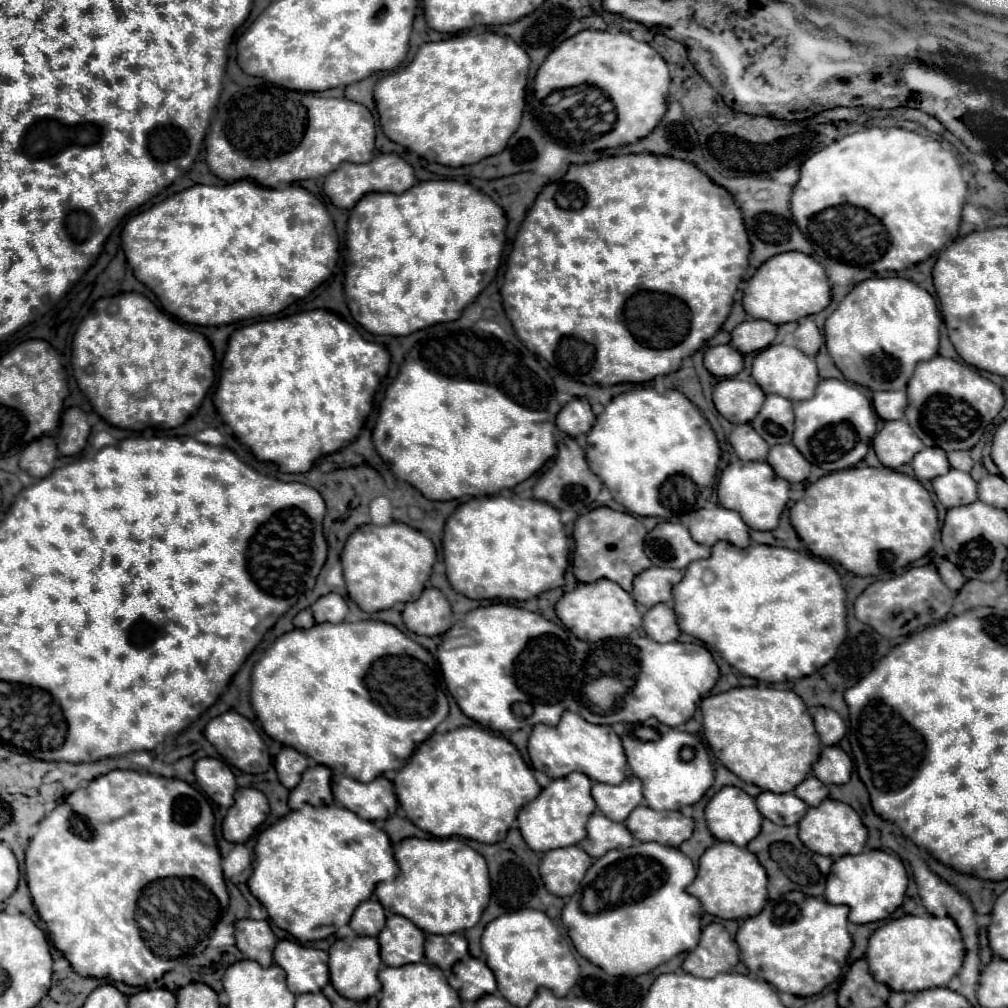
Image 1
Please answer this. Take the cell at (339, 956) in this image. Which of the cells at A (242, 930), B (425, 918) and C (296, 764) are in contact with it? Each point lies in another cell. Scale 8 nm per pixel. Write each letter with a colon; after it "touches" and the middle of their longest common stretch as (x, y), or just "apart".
A: apart
B: apart
C: apart

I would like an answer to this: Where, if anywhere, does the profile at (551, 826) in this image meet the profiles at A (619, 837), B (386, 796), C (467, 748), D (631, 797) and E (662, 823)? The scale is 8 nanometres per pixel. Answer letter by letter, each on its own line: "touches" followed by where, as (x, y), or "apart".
A: touches (585, 828)
B: apart
C: touches (526, 803)
D: touches (592, 796)
E: apart

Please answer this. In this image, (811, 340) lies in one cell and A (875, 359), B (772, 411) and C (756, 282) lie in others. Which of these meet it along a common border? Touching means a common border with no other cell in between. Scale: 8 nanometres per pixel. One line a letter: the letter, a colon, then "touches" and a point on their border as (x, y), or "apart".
A: touches (823, 338)
B: apart
C: touches (803, 317)

